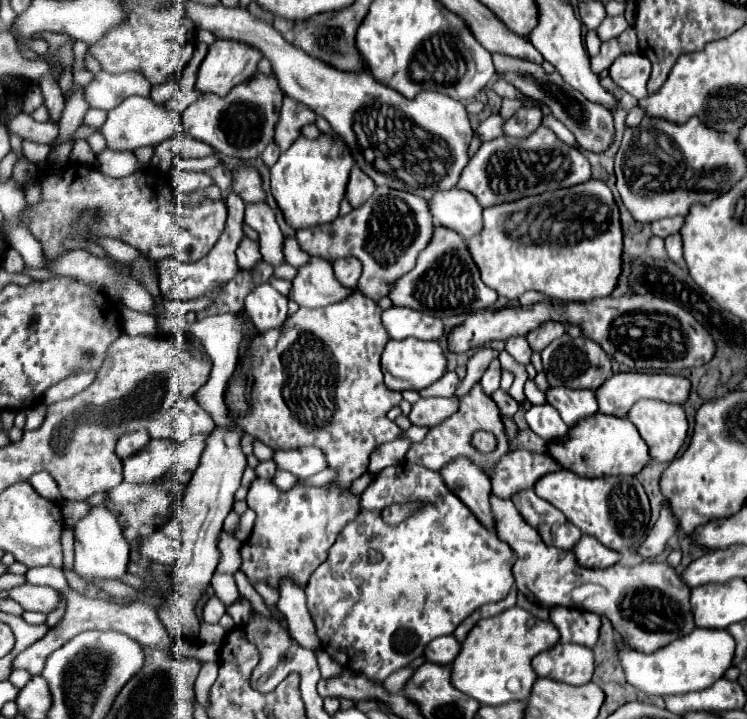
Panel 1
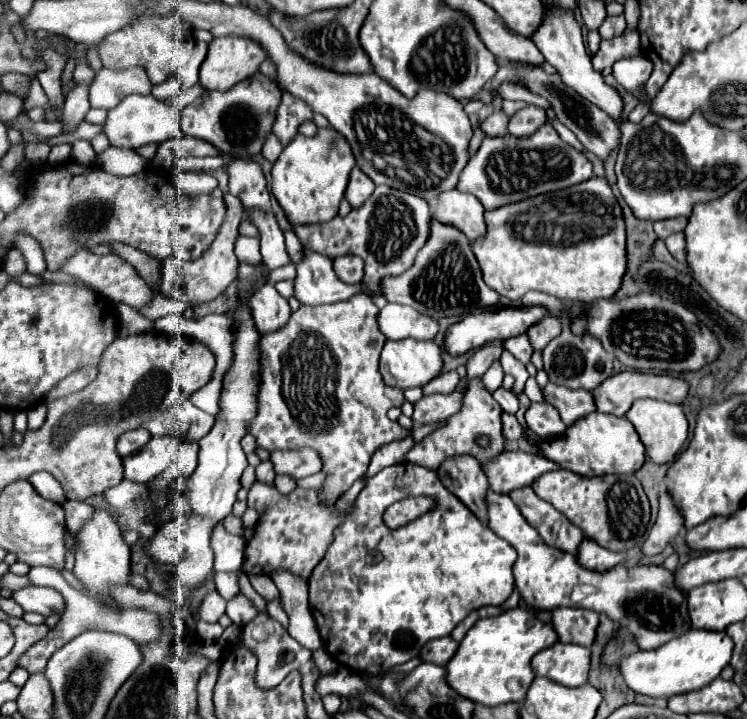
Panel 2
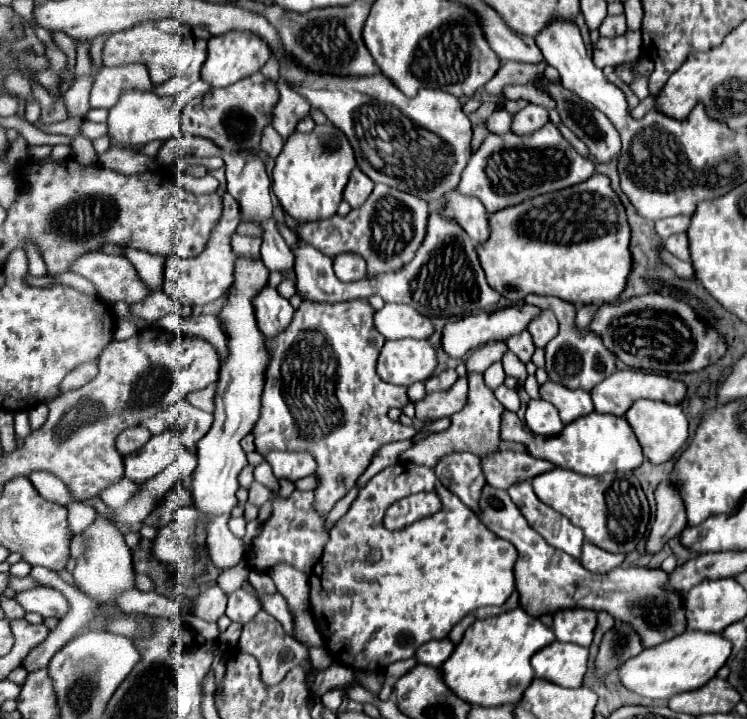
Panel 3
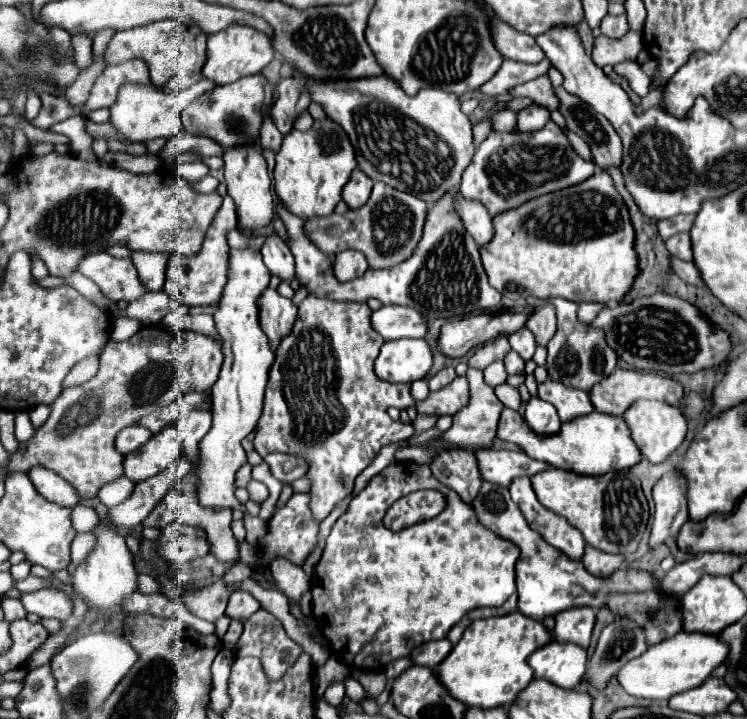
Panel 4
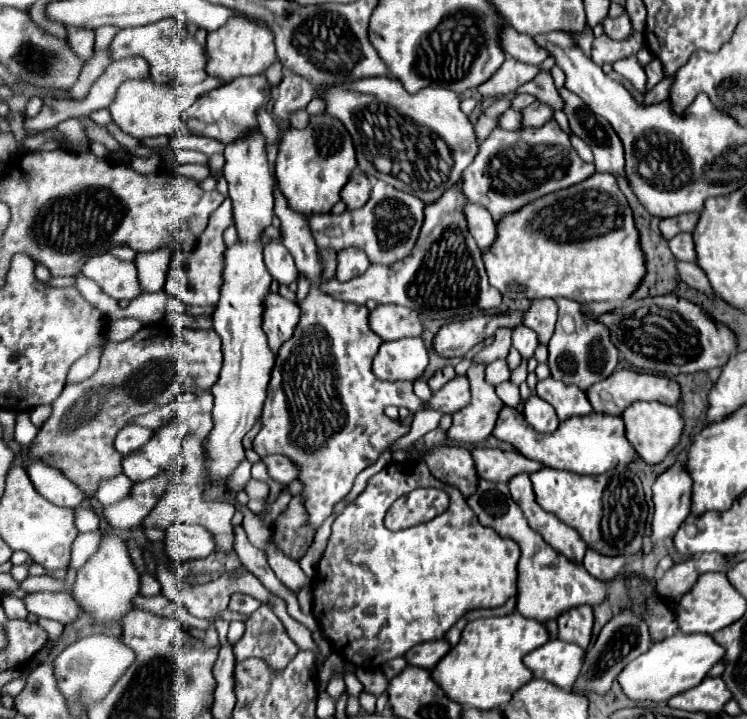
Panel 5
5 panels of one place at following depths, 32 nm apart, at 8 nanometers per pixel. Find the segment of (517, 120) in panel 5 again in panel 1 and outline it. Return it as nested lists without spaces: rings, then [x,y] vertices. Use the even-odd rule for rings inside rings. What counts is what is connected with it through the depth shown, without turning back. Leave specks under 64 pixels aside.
[[[494,112],[490,118],[486,118],[482,124],[480,124],[480,128],[476,130],[476,134],[480,136],[480,140],[492,140],[492,138],[498,138],[498,136],[504,136],[504,118],[498,114],[498,112]]]

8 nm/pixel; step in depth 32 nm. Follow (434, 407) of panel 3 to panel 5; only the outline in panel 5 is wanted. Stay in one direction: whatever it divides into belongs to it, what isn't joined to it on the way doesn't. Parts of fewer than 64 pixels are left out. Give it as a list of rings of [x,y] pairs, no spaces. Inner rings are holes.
[[[456,376],[448,384],[444,384],[444,388],[434,392],[434,396],[428,404],[432,406],[432,410],[440,410],[444,414],[454,414],[456,410],[466,406],[470,402],[470,398],[472,398],[472,392],[470,392],[468,378]]]

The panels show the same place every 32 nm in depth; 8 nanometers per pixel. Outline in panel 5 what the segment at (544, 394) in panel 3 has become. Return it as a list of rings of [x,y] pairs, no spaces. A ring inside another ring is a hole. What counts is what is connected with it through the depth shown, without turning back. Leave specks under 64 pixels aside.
[[[546,378],[536,384],[536,394],[554,406],[560,420],[572,418],[572,416],[584,416],[592,412],[592,406],[588,404],[586,394],[568,384],[560,384],[558,380]]]

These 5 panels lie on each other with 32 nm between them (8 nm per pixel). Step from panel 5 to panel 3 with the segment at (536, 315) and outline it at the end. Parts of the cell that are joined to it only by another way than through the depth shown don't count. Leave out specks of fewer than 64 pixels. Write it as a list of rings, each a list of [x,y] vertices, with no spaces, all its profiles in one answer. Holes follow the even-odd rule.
[[[550,308],[540,310],[540,316],[536,316],[532,324],[528,324],[528,332],[534,338],[534,344],[538,348],[544,348],[558,334],[558,322],[556,322],[554,312]]]

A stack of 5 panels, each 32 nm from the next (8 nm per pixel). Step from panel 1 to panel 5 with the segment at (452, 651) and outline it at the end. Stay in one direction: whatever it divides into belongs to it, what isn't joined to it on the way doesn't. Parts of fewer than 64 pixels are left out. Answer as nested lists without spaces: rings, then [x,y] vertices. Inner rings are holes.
[[[432,640],[428,644],[416,644],[416,648],[410,648],[404,658],[408,660],[408,664],[412,666],[420,666],[420,668],[434,668],[438,664],[438,660],[450,650],[450,644],[446,640]]]

